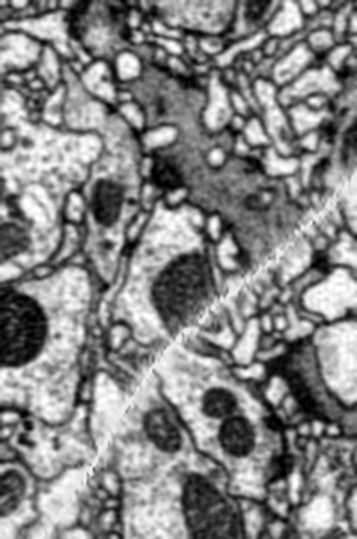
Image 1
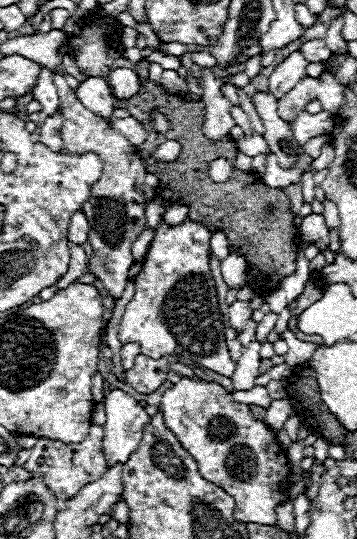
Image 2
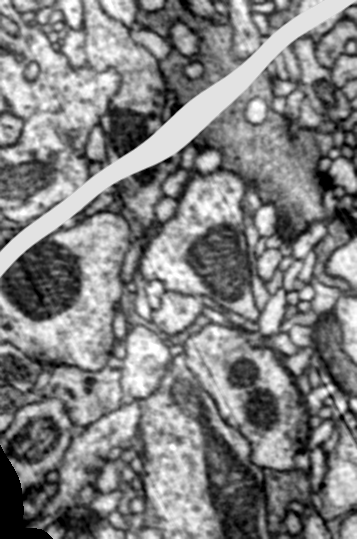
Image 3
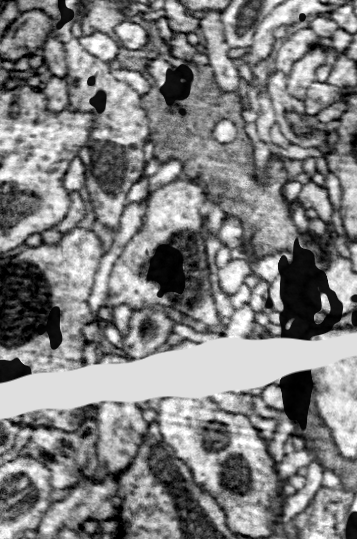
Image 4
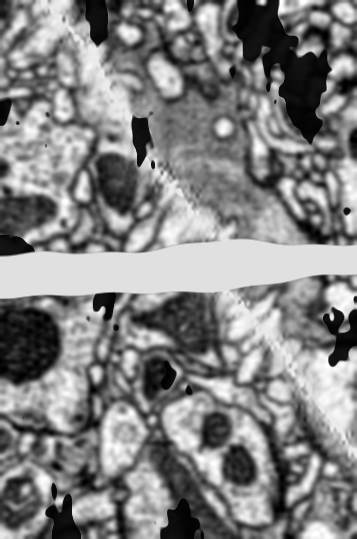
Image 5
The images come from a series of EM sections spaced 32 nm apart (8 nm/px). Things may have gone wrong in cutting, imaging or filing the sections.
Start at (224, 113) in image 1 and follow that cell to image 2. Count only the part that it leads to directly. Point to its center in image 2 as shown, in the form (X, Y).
(219, 121)

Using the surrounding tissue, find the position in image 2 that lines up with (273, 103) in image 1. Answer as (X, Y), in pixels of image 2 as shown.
(271, 113)

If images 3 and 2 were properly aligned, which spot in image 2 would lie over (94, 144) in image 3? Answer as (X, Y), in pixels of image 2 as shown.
(75, 229)

